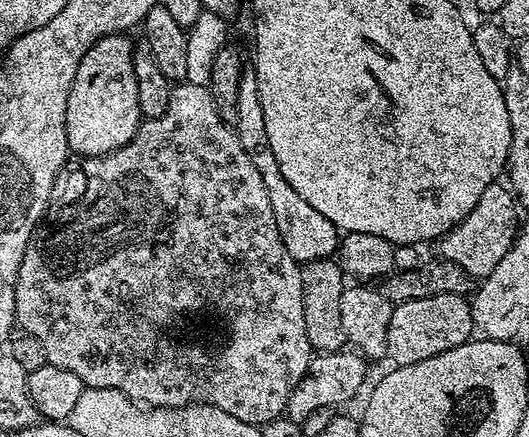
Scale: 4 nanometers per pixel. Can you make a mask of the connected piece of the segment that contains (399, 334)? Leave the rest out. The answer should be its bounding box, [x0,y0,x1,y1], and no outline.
[386,294,476,365]

